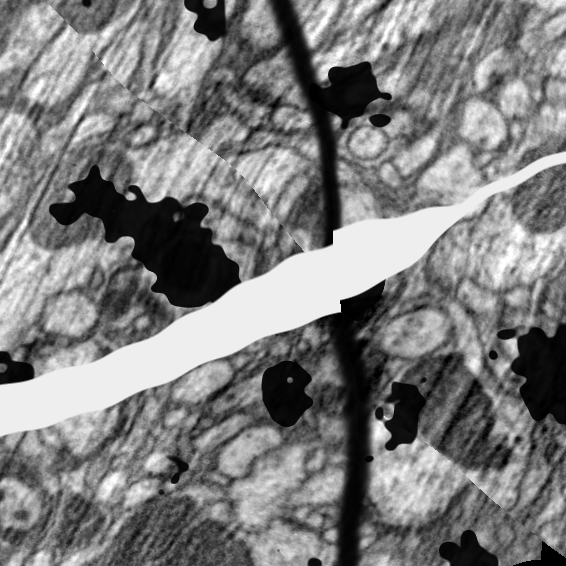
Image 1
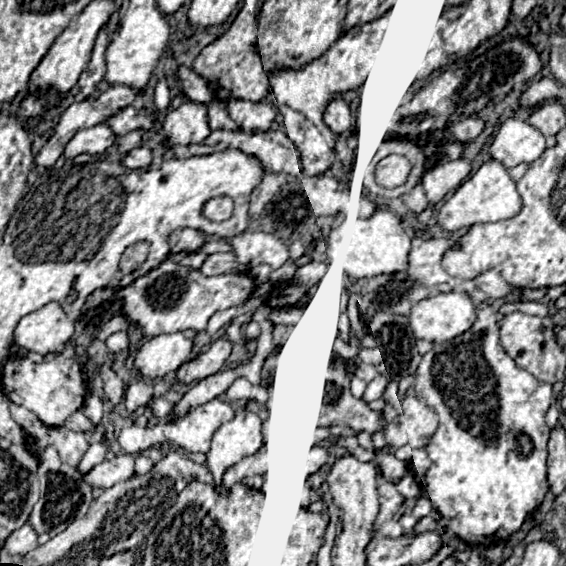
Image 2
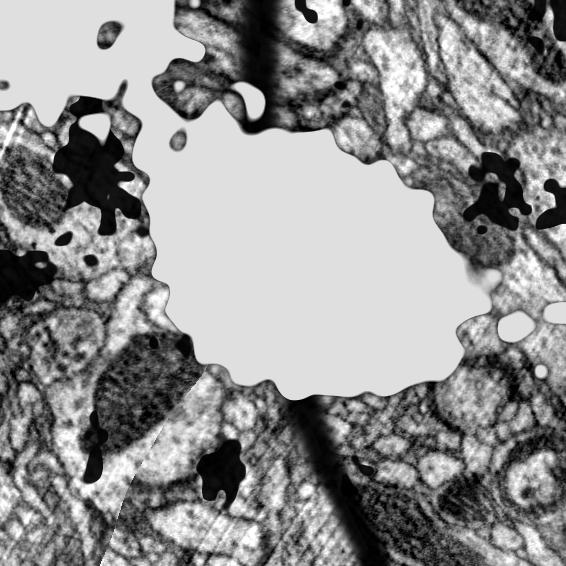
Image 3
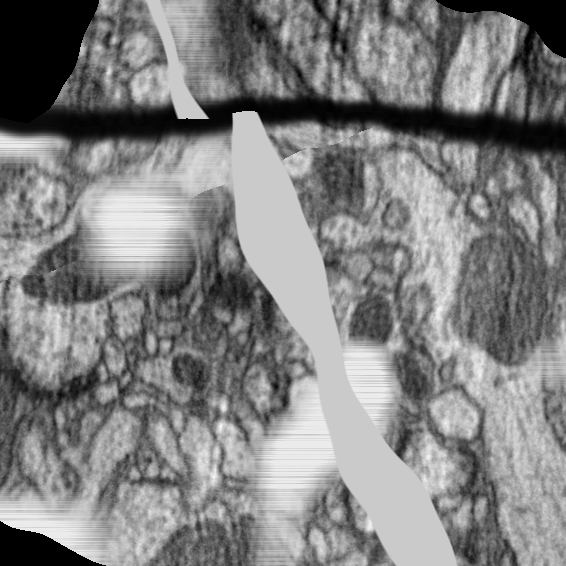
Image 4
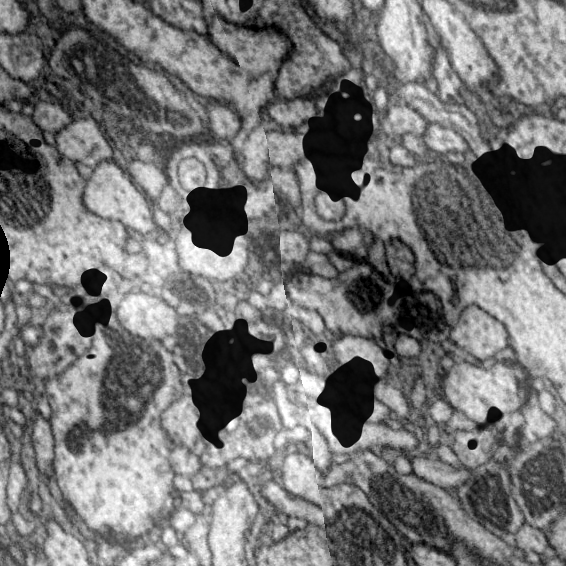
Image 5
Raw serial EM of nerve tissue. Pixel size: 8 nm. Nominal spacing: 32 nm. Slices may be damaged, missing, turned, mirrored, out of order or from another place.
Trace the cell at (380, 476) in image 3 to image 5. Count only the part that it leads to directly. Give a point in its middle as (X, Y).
(444, 476)

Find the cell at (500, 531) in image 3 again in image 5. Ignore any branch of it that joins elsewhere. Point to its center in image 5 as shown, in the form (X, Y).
(529, 539)

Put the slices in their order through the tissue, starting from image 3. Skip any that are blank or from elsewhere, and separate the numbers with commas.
3, 1, 4, 2, 5

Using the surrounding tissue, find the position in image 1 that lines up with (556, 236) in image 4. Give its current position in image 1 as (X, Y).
(58, 126)

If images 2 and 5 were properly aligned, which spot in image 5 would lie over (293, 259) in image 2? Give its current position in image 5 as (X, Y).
(266, 299)

